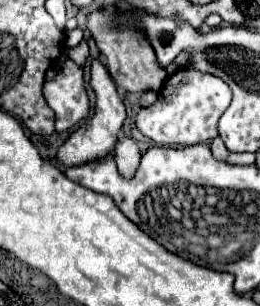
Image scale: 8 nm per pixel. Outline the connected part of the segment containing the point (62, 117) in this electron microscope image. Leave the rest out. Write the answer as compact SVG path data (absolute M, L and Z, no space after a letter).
M66 59L56 77L46 81L44 97L48 107L56 113L56 133L68 131L80 123L90 109L84 71L74 61Z

